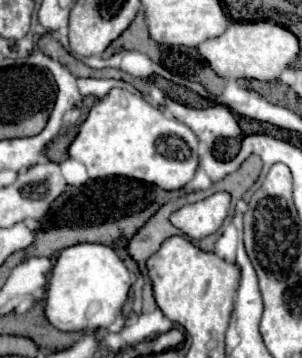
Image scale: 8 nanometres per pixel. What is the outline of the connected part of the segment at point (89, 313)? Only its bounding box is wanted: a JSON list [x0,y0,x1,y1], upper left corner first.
[46,244,132,330]

